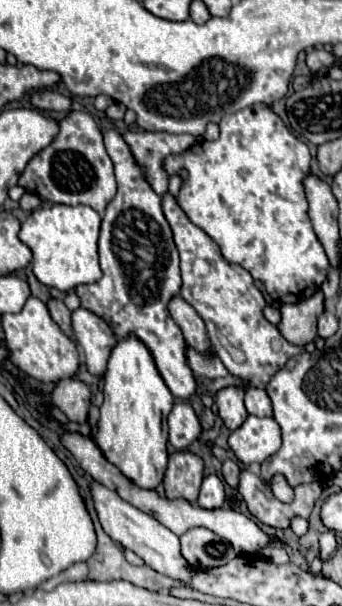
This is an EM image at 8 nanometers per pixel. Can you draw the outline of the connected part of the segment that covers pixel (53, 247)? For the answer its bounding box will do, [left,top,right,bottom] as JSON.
[19,205,101,291]

